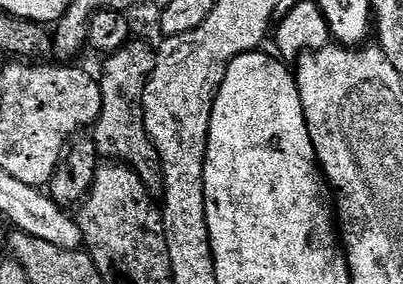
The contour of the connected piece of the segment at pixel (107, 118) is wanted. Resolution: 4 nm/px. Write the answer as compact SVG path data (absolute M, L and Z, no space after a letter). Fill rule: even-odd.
M132 39L104 60L107 62L103 65L103 77L98 78L101 87L101 115L95 120L93 126L95 146L100 158L111 163L127 165L133 169L141 179L141 183L145 183L145 187L152 195L159 195L163 192L163 168L161 168L161 155L157 155L157 147L145 127L143 96L145 95L145 87L153 75L156 52L157 49L154 44L152 46L146 45L143 41Z

